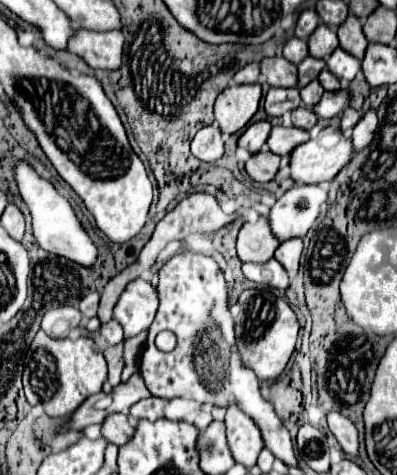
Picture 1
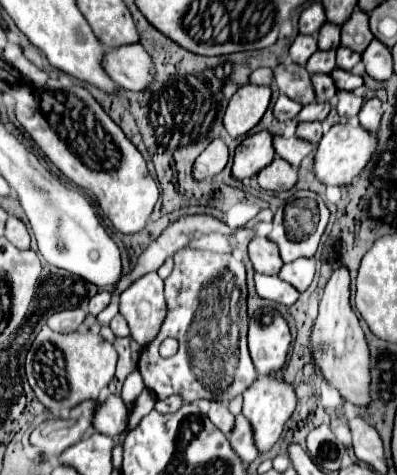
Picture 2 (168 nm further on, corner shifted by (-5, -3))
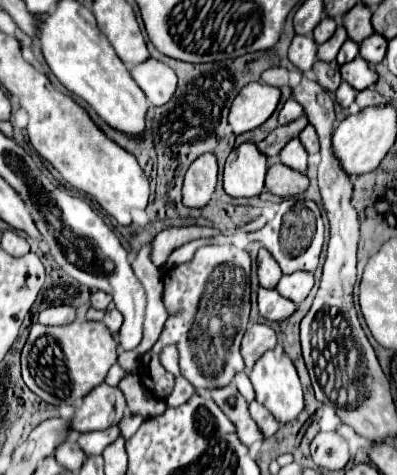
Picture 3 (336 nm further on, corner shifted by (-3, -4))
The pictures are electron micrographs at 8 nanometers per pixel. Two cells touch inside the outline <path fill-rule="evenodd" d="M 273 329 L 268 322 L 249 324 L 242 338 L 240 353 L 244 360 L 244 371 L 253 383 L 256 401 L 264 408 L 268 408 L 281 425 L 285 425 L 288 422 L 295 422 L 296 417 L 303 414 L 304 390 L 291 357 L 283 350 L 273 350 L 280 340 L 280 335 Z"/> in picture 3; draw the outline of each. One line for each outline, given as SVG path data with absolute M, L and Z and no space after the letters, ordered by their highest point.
M268 322L249 324L240 346L240 353L245 366L244 371L250 371L261 355L275 348L280 340L280 335L273 329Z
M271 349L261 355L256 360L253 368L247 372L251 383L253 383L256 401L263 405L264 408L268 408L268 411L277 417L281 425L295 422L296 417L303 414L304 409L304 390L301 386L301 381L299 381L297 370L295 370L296 368L291 361L291 357L283 350Z

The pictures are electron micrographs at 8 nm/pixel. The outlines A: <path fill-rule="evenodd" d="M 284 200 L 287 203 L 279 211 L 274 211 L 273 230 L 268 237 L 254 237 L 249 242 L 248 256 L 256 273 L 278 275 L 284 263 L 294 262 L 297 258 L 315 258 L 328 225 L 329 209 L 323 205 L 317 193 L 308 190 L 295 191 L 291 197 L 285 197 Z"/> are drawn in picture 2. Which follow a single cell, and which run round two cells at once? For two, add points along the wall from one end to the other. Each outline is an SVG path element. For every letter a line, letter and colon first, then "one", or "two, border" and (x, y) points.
A: two, border (267, 238), (275, 243), (279, 257), (284, 262)

